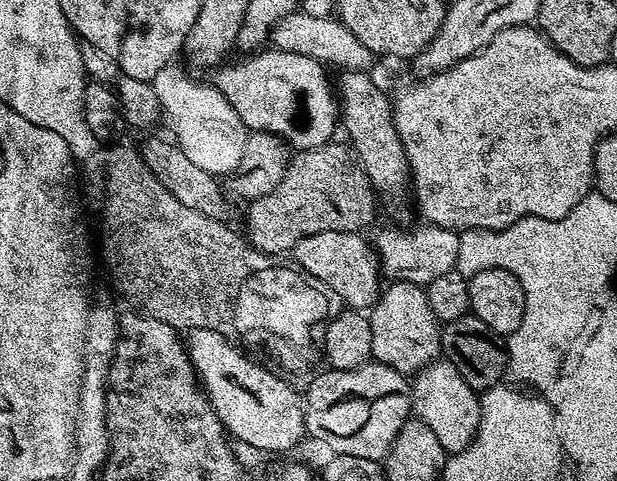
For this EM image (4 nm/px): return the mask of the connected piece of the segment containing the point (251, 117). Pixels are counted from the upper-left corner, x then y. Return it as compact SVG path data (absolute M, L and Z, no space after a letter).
M262 48L246 53L238 62L233 61L218 65L215 70L217 75L211 78L211 82L230 101L249 132L262 130L273 134L294 151L319 148L334 141L336 134L333 133L339 130L339 99L322 63L299 56L299 52L283 52L276 48Z

